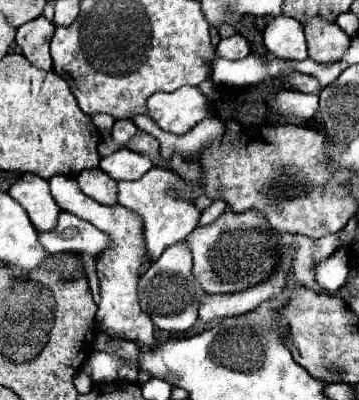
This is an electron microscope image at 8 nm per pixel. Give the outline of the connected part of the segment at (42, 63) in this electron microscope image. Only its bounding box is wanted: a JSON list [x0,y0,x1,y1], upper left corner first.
[16,16,56,70]

